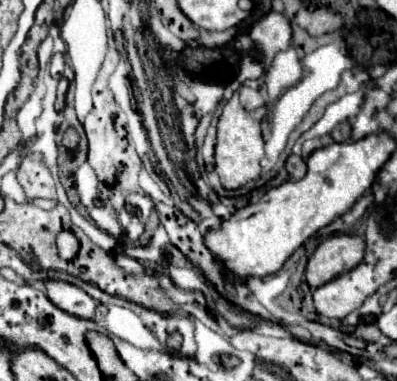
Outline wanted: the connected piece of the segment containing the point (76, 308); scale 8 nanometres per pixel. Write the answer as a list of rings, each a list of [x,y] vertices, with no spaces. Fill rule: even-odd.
[[[46,279],[44,287],[46,287],[48,299],[62,311],[76,317],[84,317],[84,319],[94,317],[96,301],[88,293],[84,293],[80,287],[66,281],[56,281],[56,279]]]

